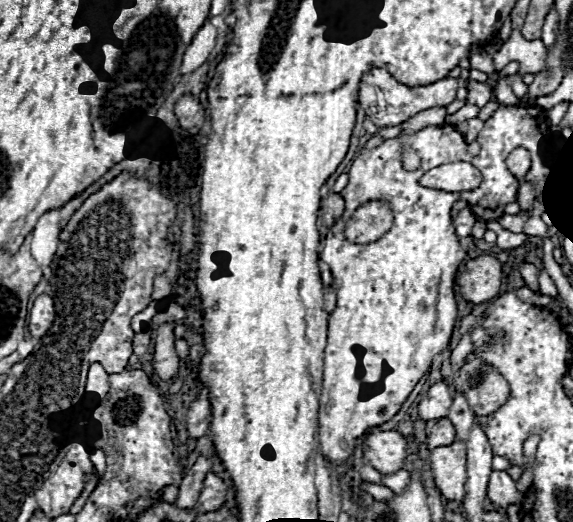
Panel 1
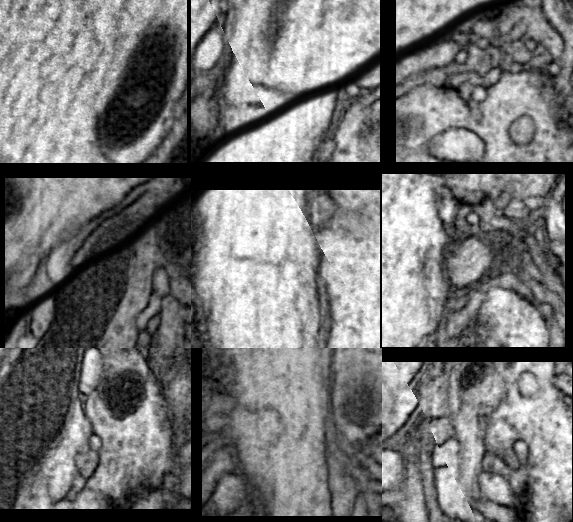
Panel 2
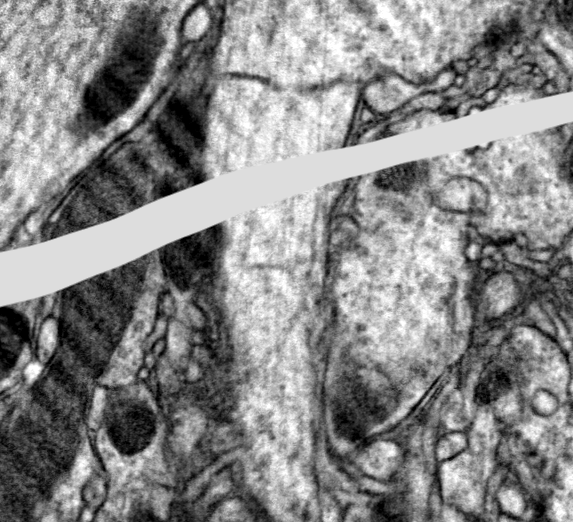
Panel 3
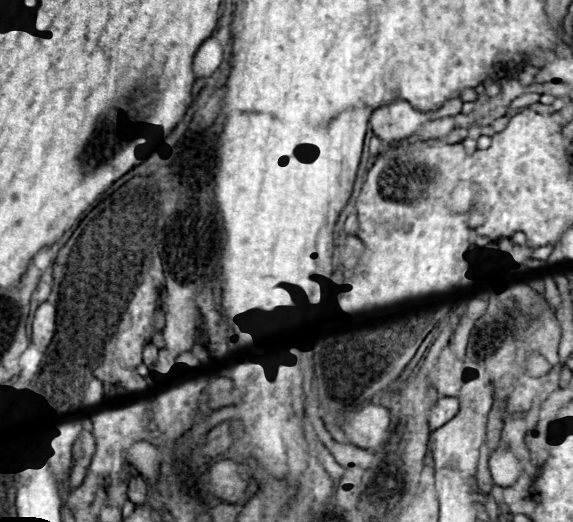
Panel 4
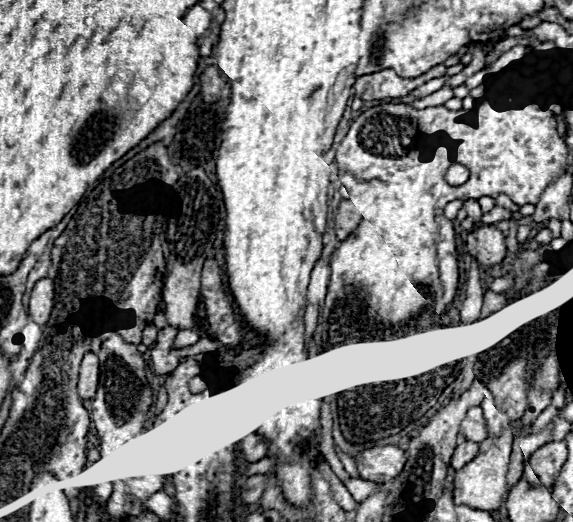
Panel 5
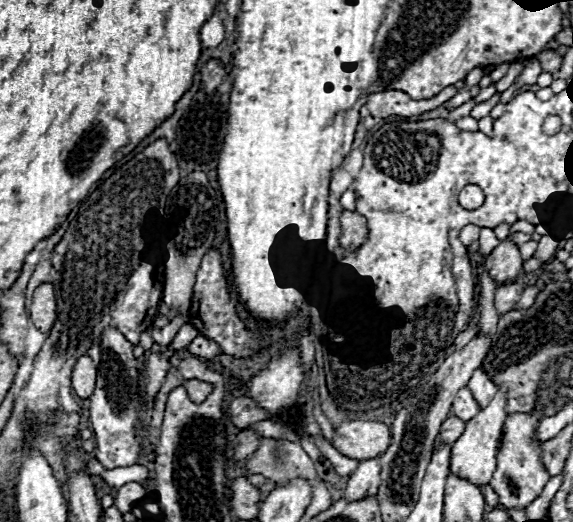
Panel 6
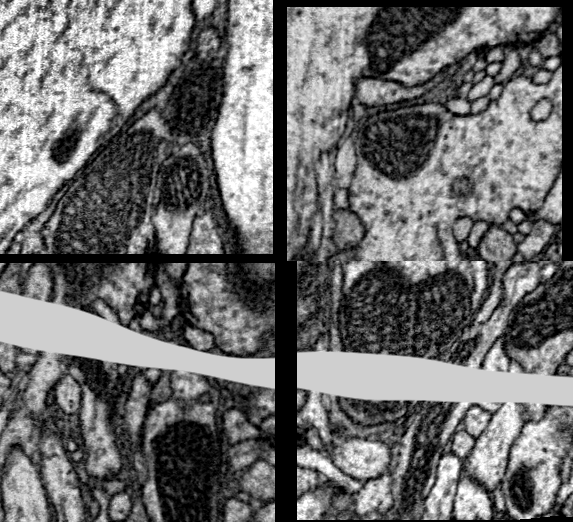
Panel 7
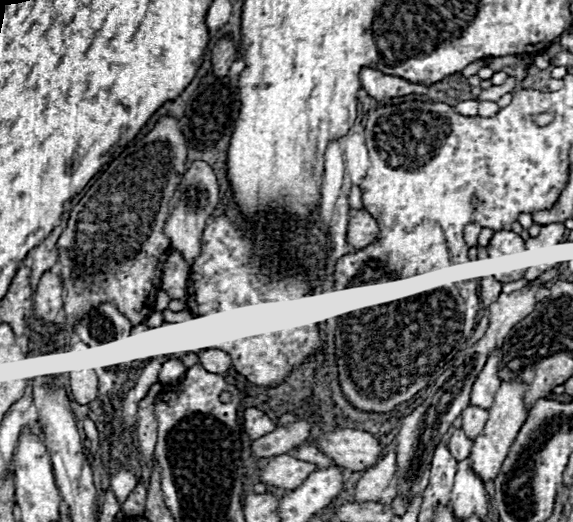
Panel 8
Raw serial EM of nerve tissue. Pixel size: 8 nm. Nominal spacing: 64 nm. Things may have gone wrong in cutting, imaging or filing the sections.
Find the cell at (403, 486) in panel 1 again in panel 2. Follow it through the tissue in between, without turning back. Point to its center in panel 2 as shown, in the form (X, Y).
(391, 497)

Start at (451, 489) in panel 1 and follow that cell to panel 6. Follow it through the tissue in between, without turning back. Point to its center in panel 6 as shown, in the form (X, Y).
(474, 455)

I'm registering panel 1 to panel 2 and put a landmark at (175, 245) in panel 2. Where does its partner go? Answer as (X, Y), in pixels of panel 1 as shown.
(175, 248)

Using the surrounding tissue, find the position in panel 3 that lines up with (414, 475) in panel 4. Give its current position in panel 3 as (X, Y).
(421, 503)

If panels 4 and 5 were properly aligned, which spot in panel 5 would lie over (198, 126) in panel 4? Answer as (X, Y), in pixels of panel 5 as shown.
(197, 109)

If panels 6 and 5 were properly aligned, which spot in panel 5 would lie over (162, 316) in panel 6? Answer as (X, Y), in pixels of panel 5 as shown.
(166, 316)

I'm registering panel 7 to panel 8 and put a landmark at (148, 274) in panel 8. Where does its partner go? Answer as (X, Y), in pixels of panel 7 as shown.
(141, 270)

